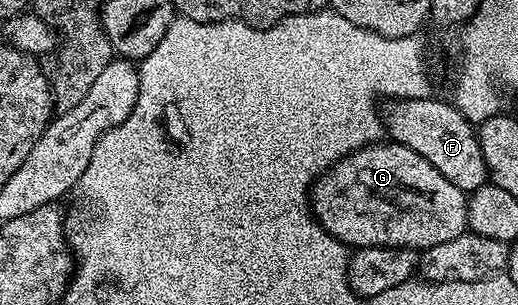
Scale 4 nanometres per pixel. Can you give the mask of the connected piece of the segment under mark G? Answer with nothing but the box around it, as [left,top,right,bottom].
[309,143,467,250]

